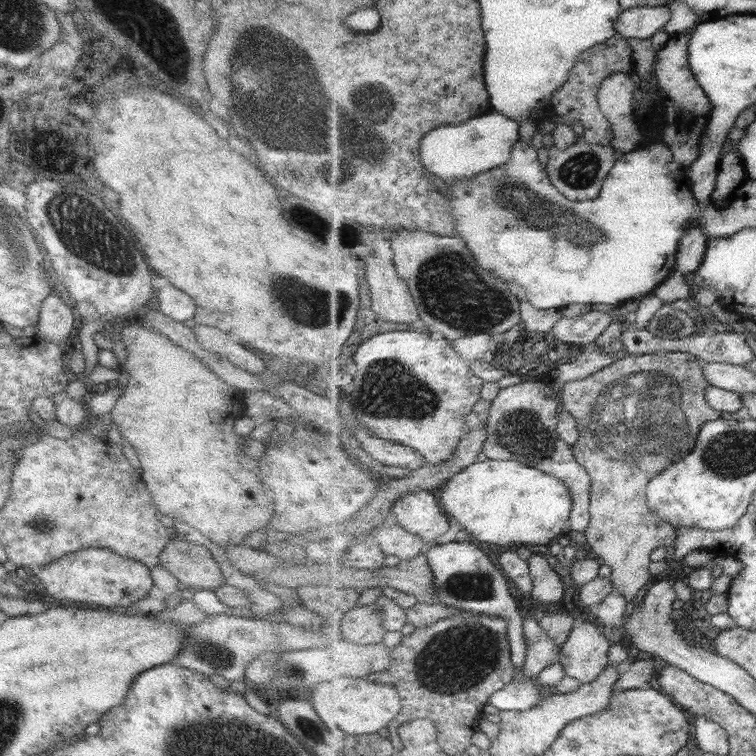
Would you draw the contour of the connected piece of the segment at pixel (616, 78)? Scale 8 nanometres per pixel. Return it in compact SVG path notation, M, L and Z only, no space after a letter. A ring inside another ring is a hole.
M615 73L603 81L598 94L600 109L612 122L616 138L613 148L620 155L641 148L641 130L633 118L633 108L641 94L634 73Z

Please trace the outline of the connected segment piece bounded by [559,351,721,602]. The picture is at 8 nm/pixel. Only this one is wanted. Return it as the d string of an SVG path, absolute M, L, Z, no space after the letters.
M684 352L622 355L603 370L583 380L565 383L559 390L563 408L579 420L580 440L575 446L574 454L593 480L592 519L584 532L587 538L586 548L598 555L604 564L613 568L611 580L615 591L623 593L628 602L639 594L639 590L651 578L651 554L659 546L675 545L678 538L676 528L668 522L661 522L649 508L650 480L656 477L659 470L691 454L699 439L701 428L706 423L721 418L721 412L709 404L706 396L712 384L705 376L704 367L705 364L700 359Z

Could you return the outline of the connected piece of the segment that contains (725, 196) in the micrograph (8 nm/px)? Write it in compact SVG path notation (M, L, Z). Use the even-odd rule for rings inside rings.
M726 153L717 167L717 188L711 199L715 204L725 204L746 179L746 170L741 166L738 153Z

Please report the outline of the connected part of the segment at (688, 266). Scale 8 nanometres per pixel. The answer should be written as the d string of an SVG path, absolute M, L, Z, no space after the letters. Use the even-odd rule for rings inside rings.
M694 222L689 227L689 234L685 234L685 238L681 238L681 246L679 246L679 256L676 260L676 268L679 272L686 274L694 274L701 266L706 255L709 238L702 229L700 222Z

